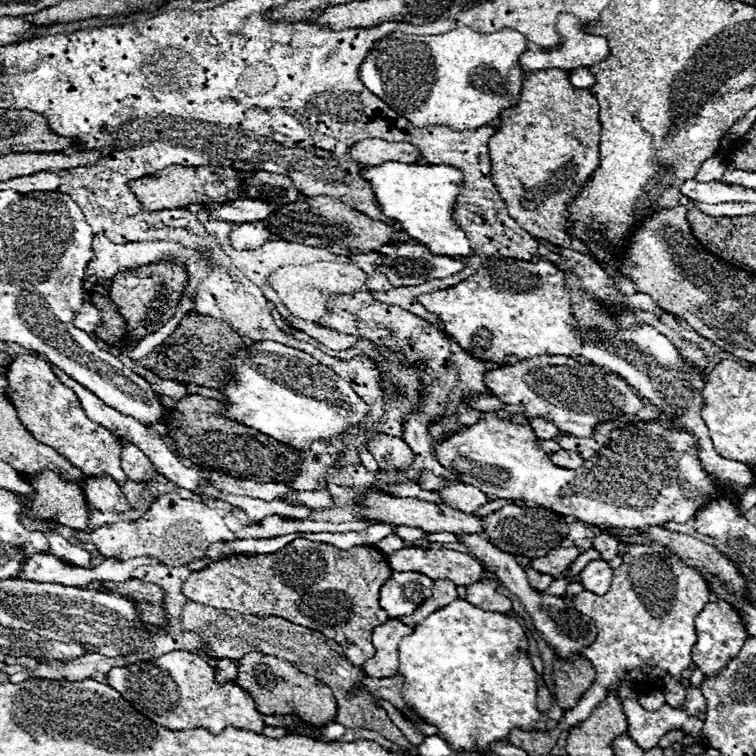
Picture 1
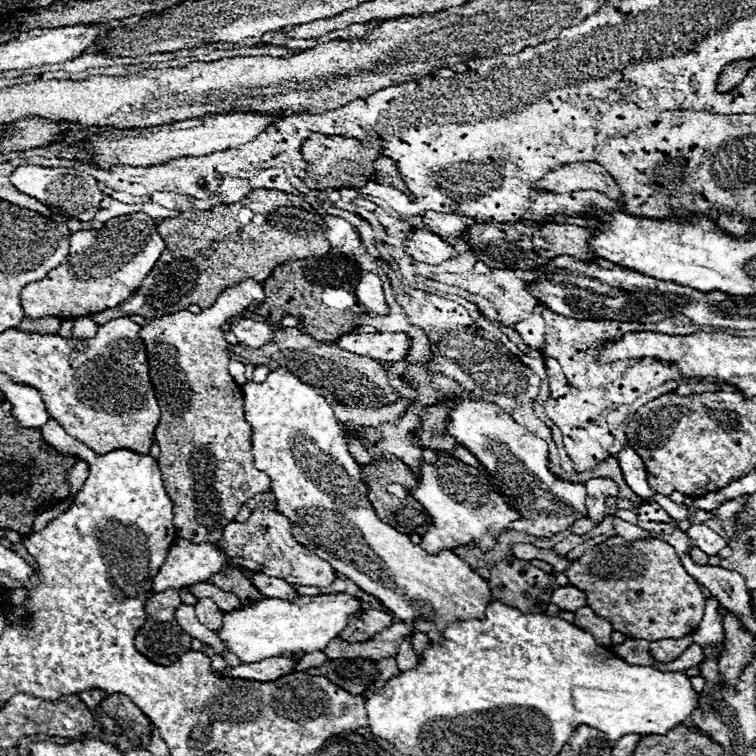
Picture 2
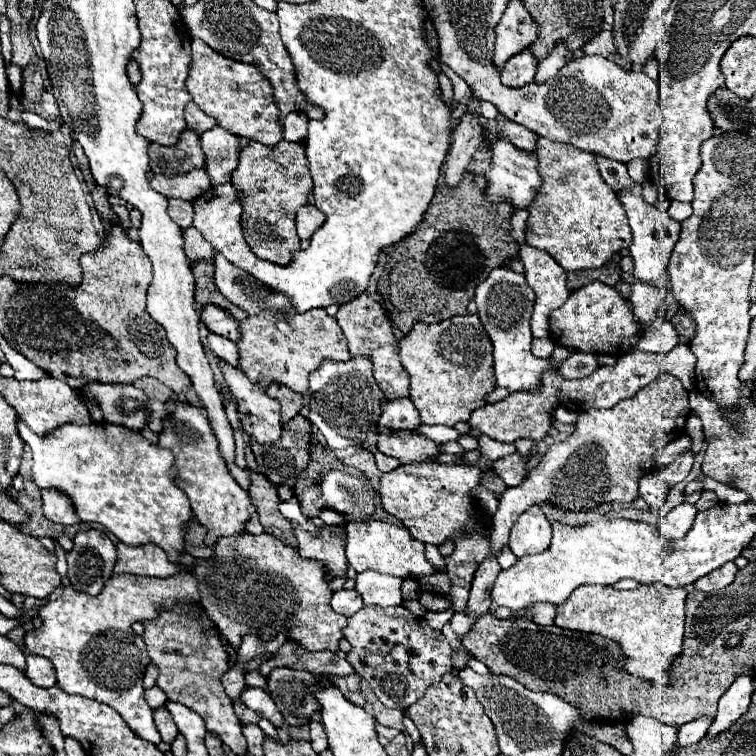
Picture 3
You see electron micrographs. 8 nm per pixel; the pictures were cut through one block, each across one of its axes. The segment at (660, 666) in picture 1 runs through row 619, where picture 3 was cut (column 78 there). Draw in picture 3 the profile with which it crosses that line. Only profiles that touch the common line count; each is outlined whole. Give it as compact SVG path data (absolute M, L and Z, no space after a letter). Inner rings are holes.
M188 572L168 578L114 574L98 596L66 586L58 600L50 600L38 608L42 626L28 632L24 644L28 652L52 660L58 686L64 692L112 706L136 736L148 742L160 742L160 734L152 720L152 708L142 696L142 676L150 658L144 640L132 630L132 624L152 618L160 608L172 608L176 602L198 602L196 578Z

